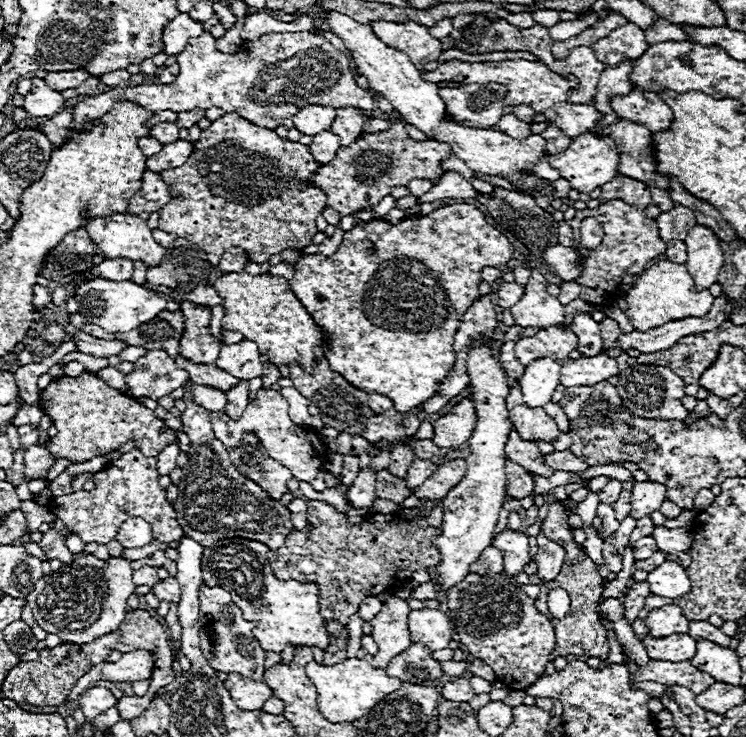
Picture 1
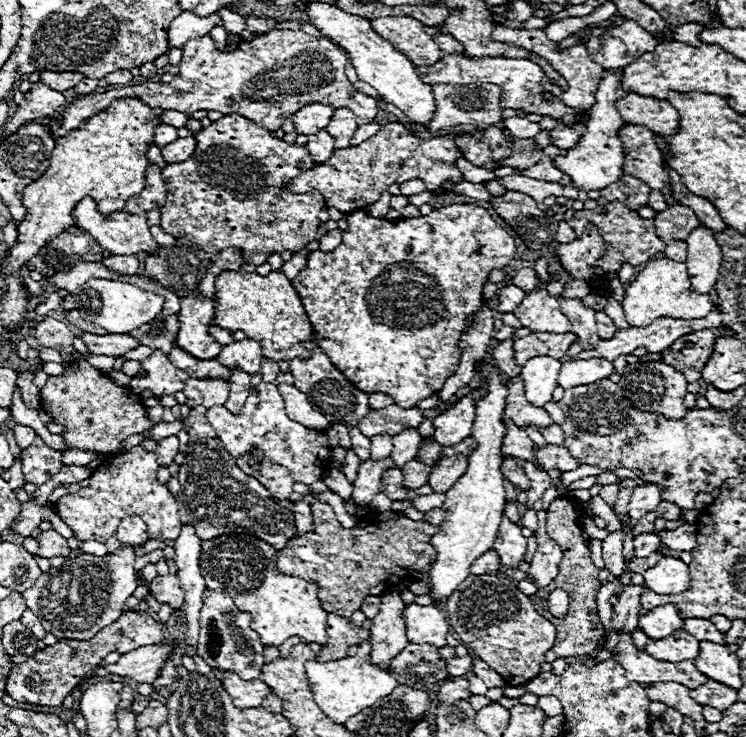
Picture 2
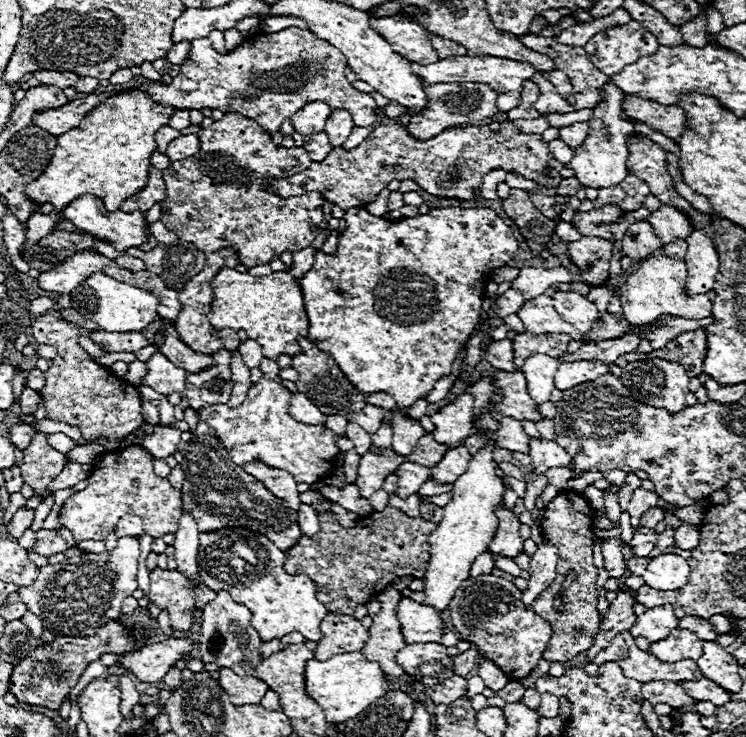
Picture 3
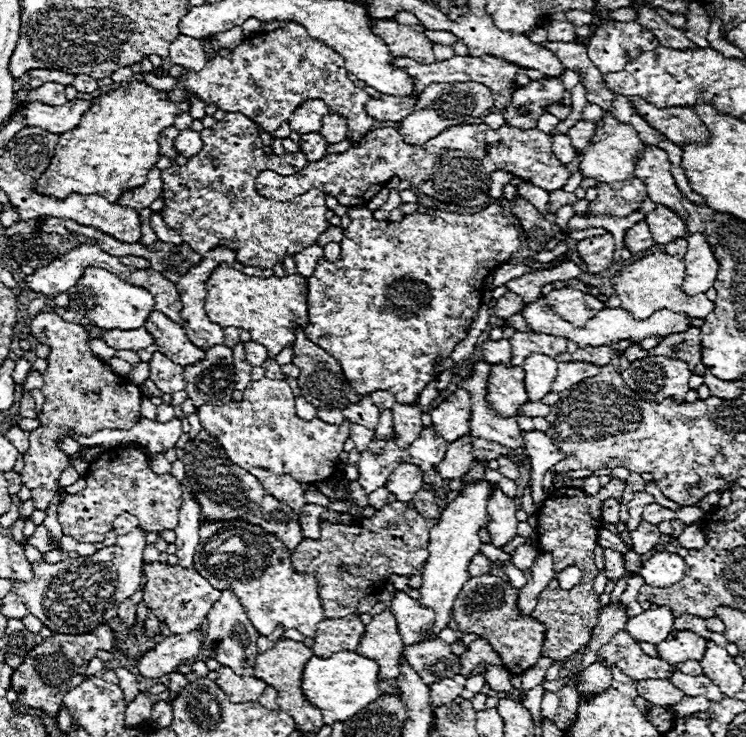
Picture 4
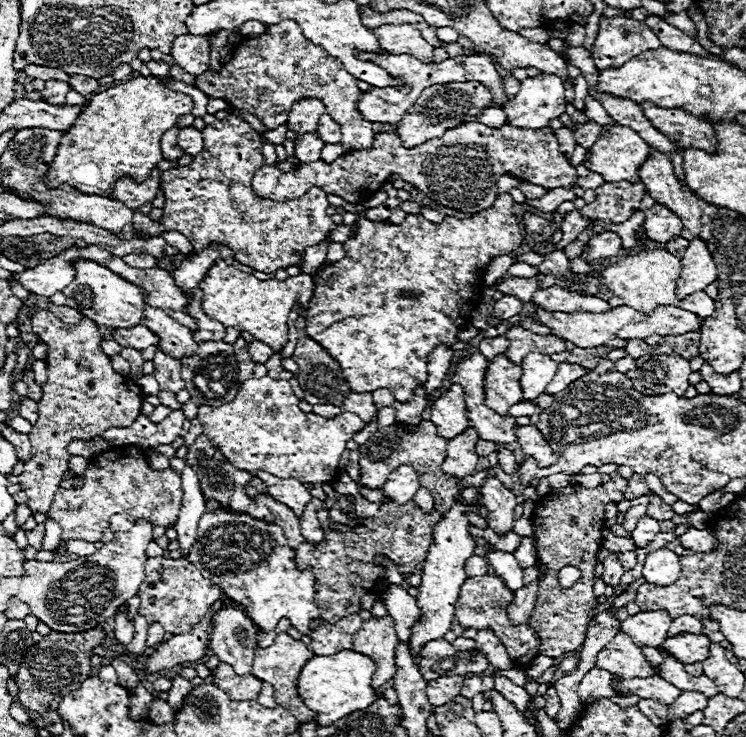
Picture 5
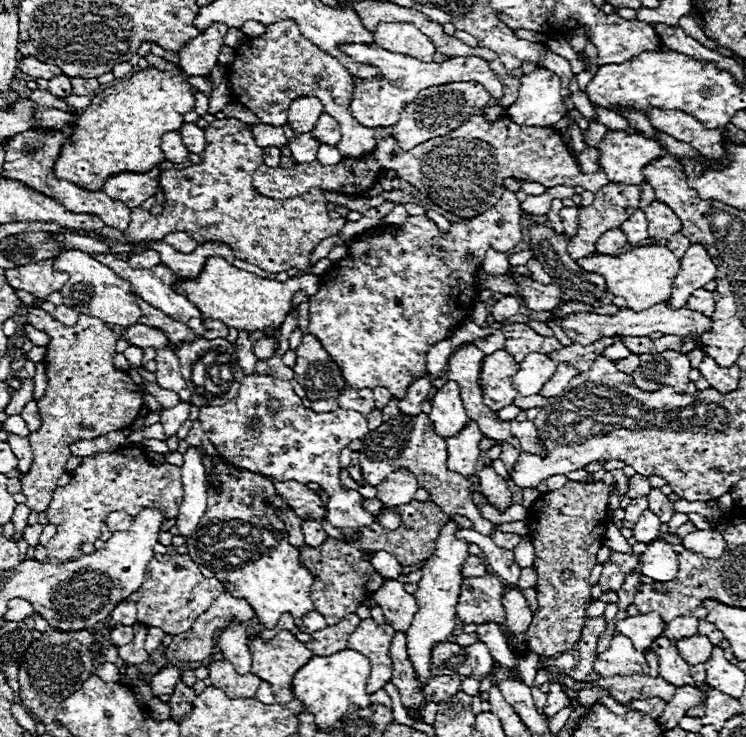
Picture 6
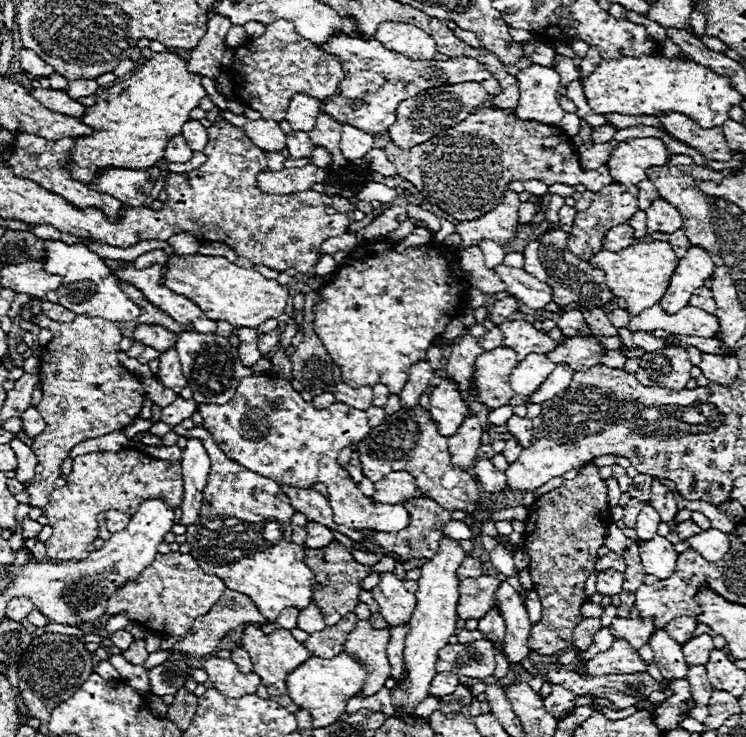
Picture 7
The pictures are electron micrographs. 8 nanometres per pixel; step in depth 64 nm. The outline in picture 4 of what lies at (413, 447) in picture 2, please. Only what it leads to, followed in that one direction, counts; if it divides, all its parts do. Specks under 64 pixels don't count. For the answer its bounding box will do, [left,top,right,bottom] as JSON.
[392,404,422,448]

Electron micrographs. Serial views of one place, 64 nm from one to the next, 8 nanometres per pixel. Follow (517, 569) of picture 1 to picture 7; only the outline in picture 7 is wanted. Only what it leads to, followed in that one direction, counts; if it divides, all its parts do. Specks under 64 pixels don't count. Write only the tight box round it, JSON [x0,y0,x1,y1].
[472,458,506,494]

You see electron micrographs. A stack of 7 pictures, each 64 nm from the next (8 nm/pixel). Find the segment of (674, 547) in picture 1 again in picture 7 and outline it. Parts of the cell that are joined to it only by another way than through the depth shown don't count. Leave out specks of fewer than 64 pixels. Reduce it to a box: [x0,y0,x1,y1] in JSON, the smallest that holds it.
[686,528,730,562]

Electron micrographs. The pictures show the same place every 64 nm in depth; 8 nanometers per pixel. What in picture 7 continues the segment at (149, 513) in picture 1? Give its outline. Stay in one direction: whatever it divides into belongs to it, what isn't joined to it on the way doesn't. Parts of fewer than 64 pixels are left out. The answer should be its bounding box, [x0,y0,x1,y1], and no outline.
[44,448,182,560]

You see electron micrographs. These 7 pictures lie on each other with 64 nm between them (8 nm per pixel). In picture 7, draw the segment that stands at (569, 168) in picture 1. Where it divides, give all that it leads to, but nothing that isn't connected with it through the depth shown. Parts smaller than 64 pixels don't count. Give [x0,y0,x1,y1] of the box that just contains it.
[606,138,670,186]

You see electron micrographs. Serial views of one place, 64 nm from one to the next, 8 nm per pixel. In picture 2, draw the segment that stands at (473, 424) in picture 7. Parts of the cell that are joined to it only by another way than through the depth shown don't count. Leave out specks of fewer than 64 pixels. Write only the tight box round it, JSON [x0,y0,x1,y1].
[428,454,468,494]

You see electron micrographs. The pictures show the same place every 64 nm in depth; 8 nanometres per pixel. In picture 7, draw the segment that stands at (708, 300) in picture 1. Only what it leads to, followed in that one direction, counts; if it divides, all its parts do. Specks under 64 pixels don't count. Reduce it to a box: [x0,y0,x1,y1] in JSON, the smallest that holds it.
[588,240,716,314]

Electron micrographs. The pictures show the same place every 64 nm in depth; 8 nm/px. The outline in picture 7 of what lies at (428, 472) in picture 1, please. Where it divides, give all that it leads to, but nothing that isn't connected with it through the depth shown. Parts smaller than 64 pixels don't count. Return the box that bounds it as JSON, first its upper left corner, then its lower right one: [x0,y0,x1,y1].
[372,472,418,504]

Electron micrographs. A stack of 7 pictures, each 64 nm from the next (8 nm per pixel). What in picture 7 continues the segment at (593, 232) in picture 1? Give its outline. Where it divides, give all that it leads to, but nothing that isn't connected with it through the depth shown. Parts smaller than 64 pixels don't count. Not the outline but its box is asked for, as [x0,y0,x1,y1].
[602,224,634,252]

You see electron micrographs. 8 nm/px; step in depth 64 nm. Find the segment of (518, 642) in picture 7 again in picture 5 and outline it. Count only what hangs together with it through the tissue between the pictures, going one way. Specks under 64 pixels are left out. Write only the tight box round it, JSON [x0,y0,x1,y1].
[510,582,538,624]

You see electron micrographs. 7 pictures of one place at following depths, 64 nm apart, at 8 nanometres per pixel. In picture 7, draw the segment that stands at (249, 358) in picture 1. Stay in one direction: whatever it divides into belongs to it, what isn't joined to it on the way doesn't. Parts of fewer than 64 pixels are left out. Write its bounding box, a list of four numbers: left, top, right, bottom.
[258,332,280,356]

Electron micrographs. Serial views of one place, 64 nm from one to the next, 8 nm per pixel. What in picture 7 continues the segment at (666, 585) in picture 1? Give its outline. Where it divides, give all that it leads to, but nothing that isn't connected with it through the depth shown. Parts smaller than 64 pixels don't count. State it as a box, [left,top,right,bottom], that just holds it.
[640,534,678,580]

